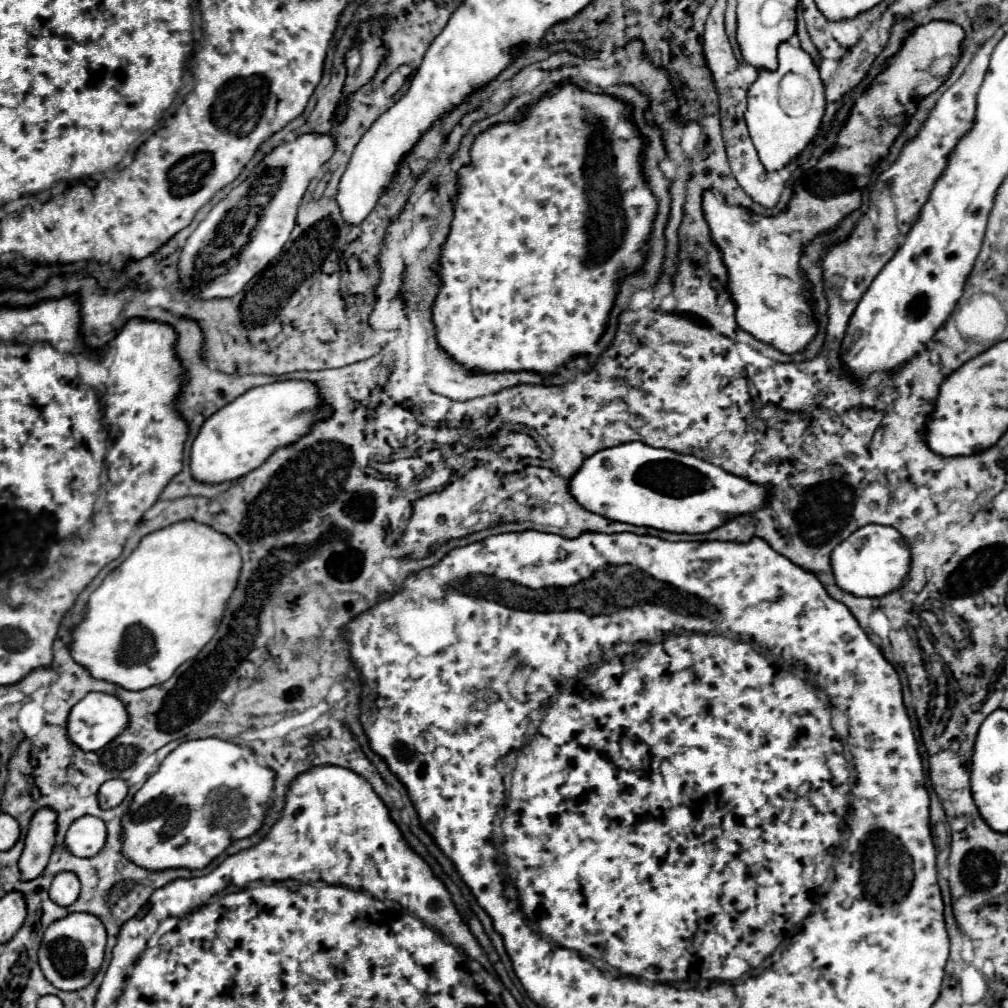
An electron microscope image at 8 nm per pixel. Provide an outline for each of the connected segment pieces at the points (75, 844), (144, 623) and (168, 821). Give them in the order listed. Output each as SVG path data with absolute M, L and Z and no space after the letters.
M82 816L80 820L72 822L72 828L66 836L66 846L78 858L92 858L104 848L106 836L108 832L100 818Z
M182 520L144 536L140 546L92 592L88 612L72 634L74 660L84 664L92 676L128 690L144 690L166 682L176 668L194 658L220 628L240 570L242 558L236 542L208 524Z
M200 738L200 740L182 742L174 752L170 752L164 758L164 762L160 764L158 772L152 774L146 780L146 784L136 792L136 796L132 800L132 806L130 806L130 812L122 818L122 830L124 830L122 850L124 850L124 854L134 864L140 864L142 868L148 868L148 870L164 870L164 868L190 868L190 870L200 870L200 868L206 868L216 856L220 856L232 844L232 840L248 838L248 836L252 836L254 832L260 830L260 826L264 824L266 814L268 814L270 796L274 792L274 776L276 776L276 772L272 772L272 768L258 764L258 760L254 758L254 752L248 746L240 746L240 744L222 740L222 738Z

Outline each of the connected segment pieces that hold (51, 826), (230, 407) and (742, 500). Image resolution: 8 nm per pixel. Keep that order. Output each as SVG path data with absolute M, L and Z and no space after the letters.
M40 808L32 822L26 836L26 846L20 858L20 872L24 880L32 880L44 872L52 848L56 844L56 826L58 826L58 814L52 808Z
M282 380L250 388L202 424L190 454L192 476L206 484L236 480L262 466L274 450L304 438L314 422L326 420L330 414L332 410L322 402L320 390L308 380Z
M628 442L616 448L606 448L584 460L582 468L570 480L570 492L582 508L610 520L676 534L706 534L724 526L736 516L758 512L770 504L770 486L766 484L756 484L746 478L734 476L696 456L684 456L672 450L652 448L642 442Z

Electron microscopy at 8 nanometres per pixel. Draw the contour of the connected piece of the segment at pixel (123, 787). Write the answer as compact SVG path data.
M116 778L116 780L104 782L100 786L100 808L104 808L104 810L116 808L118 804L122 804L126 794L128 794L128 784L124 780Z

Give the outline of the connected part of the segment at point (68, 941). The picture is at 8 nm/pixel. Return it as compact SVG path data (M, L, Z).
M72 914L48 926L38 950L38 962L44 976L58 990L76 992L86 988L100 970L104 960L104 948L106 948L106 930L100 918L92 914Z

